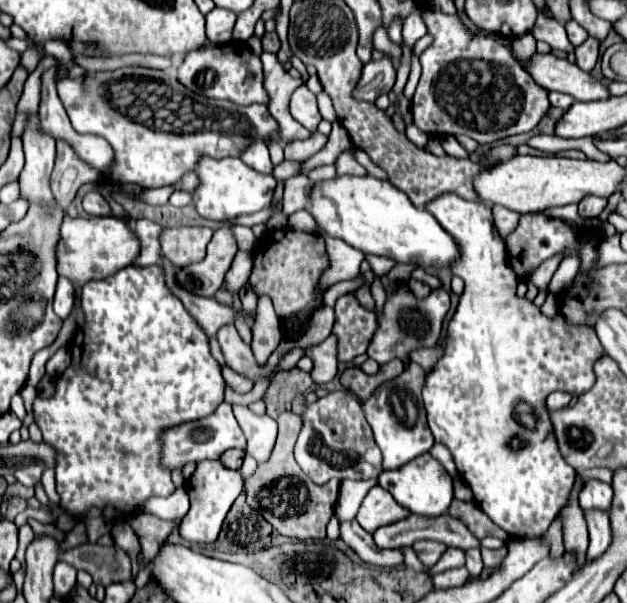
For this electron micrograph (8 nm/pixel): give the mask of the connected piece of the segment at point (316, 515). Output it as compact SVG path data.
M284 411L278 417L278 439L272 449L272 455L266 463L260 463L250 477L244 479L244 493L248 505L258 511L266 521L270 521L278 531L284 531L284 535L298 541L324 539L328 519L332 517L338 499L340 481L333 478L326 485L316 485L314 481L310 481L310 477L302 473L302 469L298 469L292 449L300 427L302 421L294 413Z

